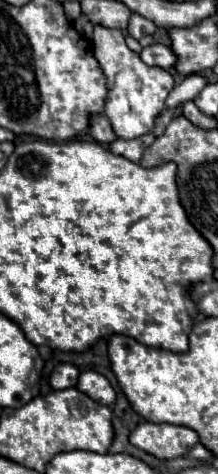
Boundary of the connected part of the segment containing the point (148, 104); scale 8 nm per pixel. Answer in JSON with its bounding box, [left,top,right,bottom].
[91,25,175,139]

